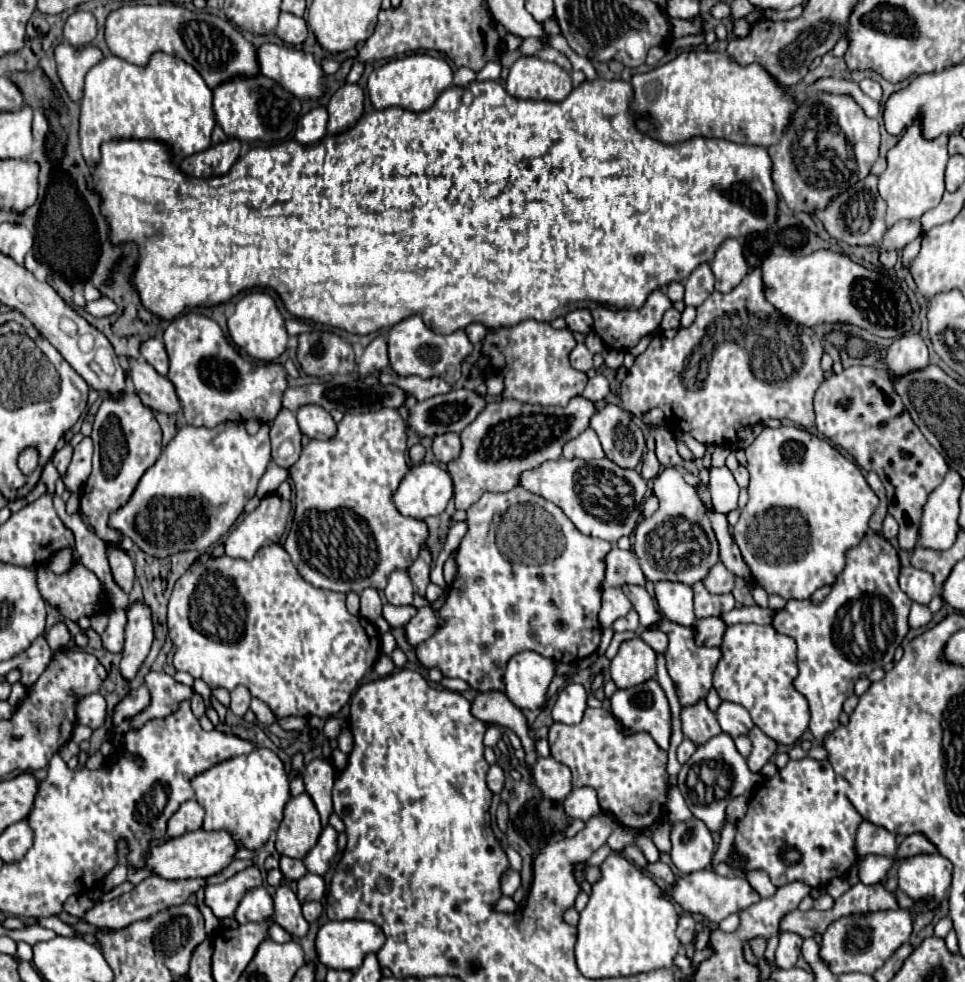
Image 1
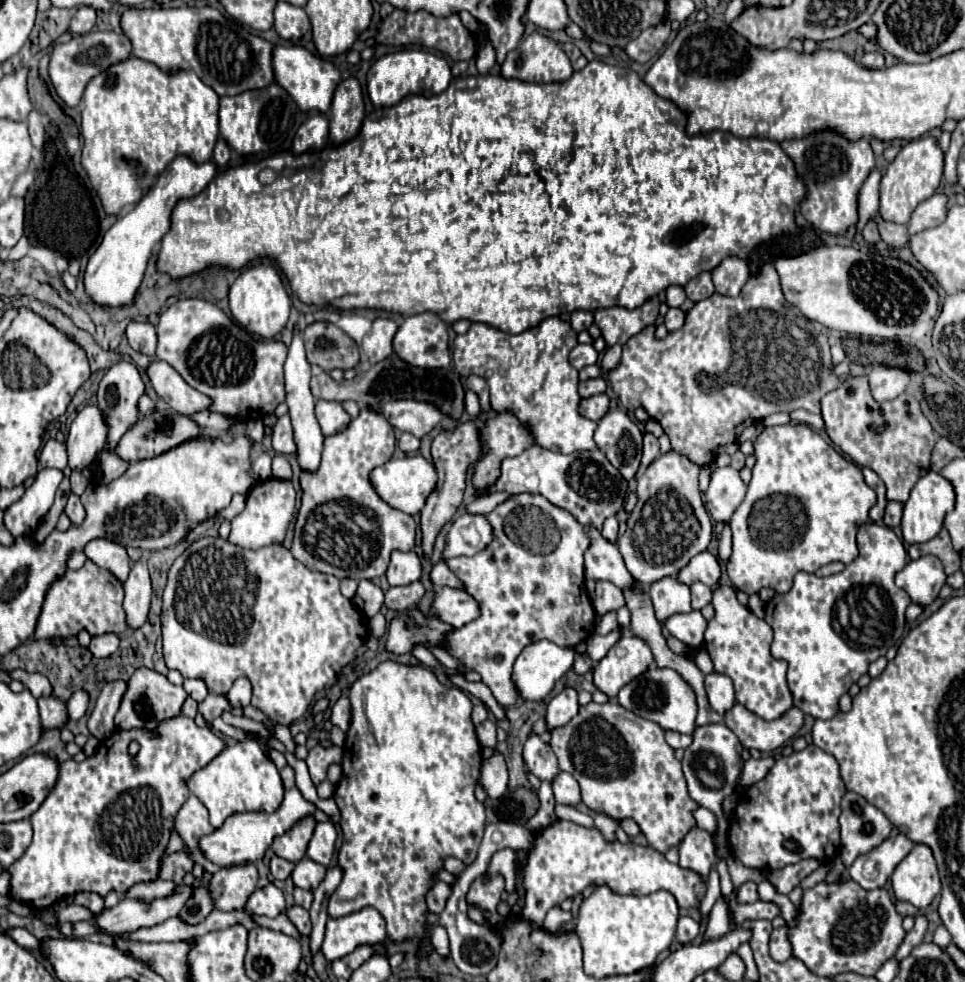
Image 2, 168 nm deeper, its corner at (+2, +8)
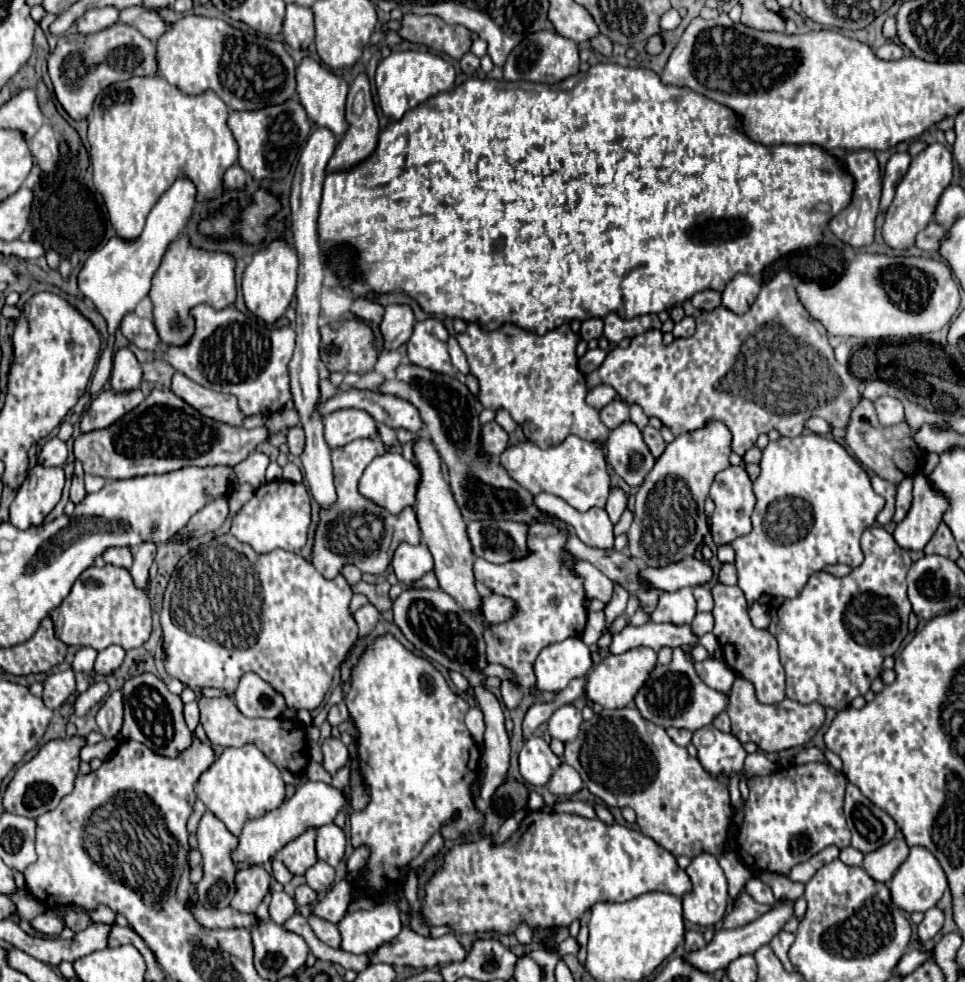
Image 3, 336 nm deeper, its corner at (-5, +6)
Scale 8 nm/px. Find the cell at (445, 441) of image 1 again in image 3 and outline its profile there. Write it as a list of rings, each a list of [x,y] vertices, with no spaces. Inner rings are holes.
[[[496,421],[482,425],[482,449],[484,449],[484,453],[498,457],[506,447],[508,447],[508,433]]]

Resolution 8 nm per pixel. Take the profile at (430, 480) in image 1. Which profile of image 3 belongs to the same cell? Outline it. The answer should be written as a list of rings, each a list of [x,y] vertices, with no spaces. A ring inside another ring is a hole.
[[[386,451],[384,455],[376,457],[366,469],[364,475],[360,477],[358,483],[358,491],[360,495],[364,495],[368,501],[376,503],[378,507],[384,507],[386,511],[390,511],[392,515],[398,515],[404,507],[414,505],[414,495],[416,495],[416,487],[420,481],[420,471],[414,463],[406,461],[400,453],[390,453]]]

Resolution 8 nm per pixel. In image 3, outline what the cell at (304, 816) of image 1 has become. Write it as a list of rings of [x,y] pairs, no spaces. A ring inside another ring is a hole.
[[[308,829],[304,835],[284,845],[276,853],[276,859],[280,859],[292,875],[304,875],[304,871],[308,871],[308,867],[312,867],[318,861],[314,841],[316,841],[316,829]]]

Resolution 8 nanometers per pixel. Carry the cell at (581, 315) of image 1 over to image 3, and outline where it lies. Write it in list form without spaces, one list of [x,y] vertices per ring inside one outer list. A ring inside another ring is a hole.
[[[586,319],[586,321],[582,323],[580,337],[582,337],[584,341],[600,339],[600,337],[602,337],[602,329],[604,329],[604,321],[602,321],[602,319]]]

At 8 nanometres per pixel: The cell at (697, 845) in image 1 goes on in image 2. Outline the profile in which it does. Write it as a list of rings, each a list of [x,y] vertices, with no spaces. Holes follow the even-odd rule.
[[[695,825],[679,843],[679,865],[707,877],[713,863],[715,863],[713,839],[705,829]]]

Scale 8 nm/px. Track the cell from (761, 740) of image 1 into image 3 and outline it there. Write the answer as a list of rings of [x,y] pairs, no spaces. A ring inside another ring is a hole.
[[[736,675],[732,691],[730,691],[730,703],[728,703],[728,717],[732,721],[732,735],[746,743],[746,741],[754,741],[758,745],[758,749],[770,753],[770,751],[782,751],[782,749],[790,749],[790,747],[800,747],[804,743],[808,743],[818,729],[822,727],[826,713],[824,707],[820,707],[820,703],[796,703],[792,699],[784,699],[780,703],[772,703],[772,705],[764,705],[756,699],[756,691],[752,687],[752,683],[748,683],[748,679],[740,679],[740,675]]]

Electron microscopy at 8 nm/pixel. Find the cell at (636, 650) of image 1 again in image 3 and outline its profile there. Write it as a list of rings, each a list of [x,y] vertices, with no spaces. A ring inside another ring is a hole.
[[[638,647],[636,651],[626,651],[624,655],[604,657],[586,675],[586,699],[600,703],[606,709],[622,709],[634,701],[638,689],[648,679],[650,671],[656,667],[656,653],[650,647]]]

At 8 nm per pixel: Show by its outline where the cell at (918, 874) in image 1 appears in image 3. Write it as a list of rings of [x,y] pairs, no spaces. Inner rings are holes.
[[[910,847],[906,861],[898,867],[894,877],[890,879],[888,889],[890,889],[892,903],[896,907],[900,907],[906,913],[914,913],[914,911],[924,913],[940,901],[940,897],[948,889],[948,881],[946,881],[946,875],[944,875],[938,859],[926,847]]]

